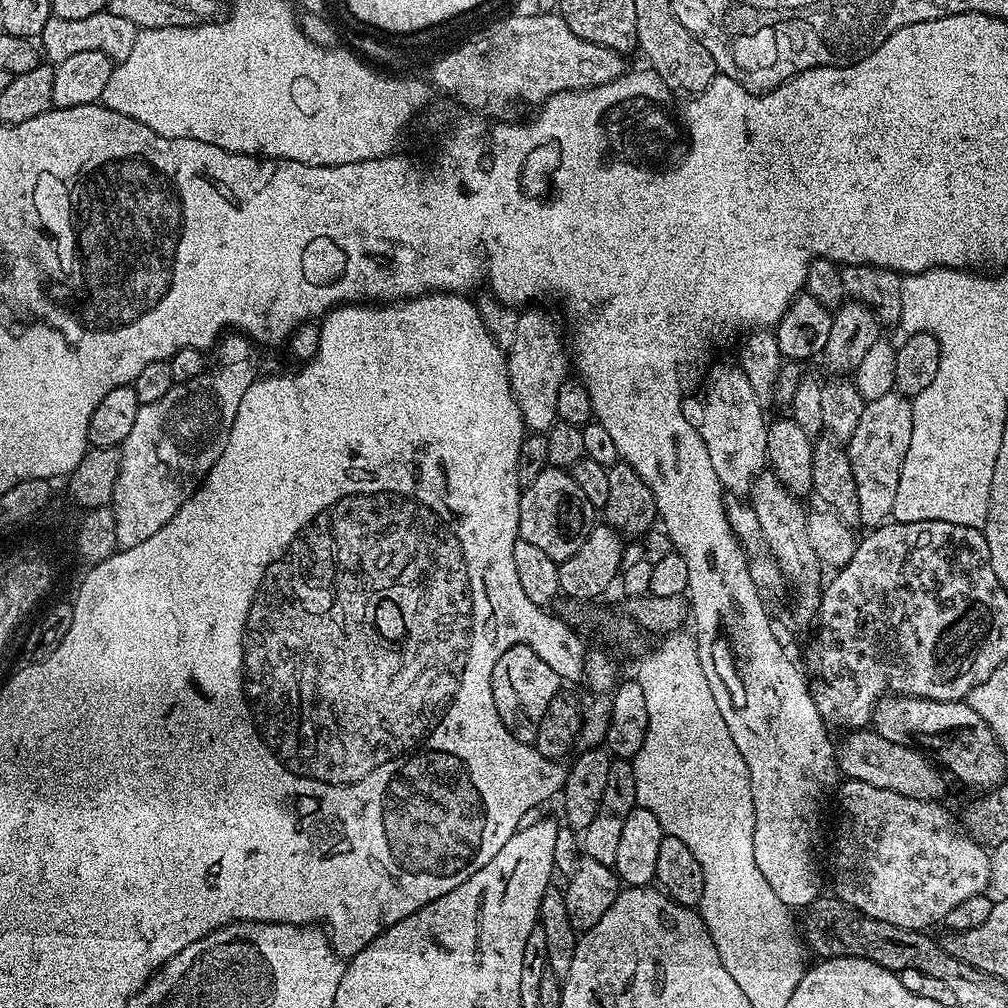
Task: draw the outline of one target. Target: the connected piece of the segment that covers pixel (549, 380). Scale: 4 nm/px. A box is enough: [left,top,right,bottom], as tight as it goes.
[506,310,570,434]

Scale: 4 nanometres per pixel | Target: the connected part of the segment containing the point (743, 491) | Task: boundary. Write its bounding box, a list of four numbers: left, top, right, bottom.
[695,366,769,498]

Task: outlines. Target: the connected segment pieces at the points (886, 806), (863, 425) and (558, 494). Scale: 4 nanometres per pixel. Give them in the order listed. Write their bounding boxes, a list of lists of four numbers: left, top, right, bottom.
[[832,779,989,930],[846,390,912,529],[519,467,594,561]]

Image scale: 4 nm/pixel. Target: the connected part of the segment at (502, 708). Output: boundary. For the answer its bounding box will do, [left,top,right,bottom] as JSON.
[490,642,562,745]

